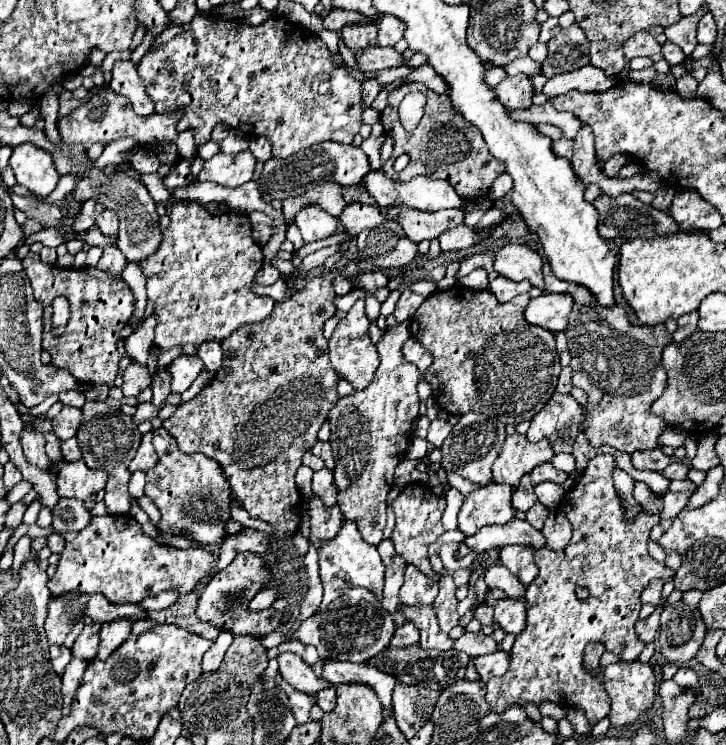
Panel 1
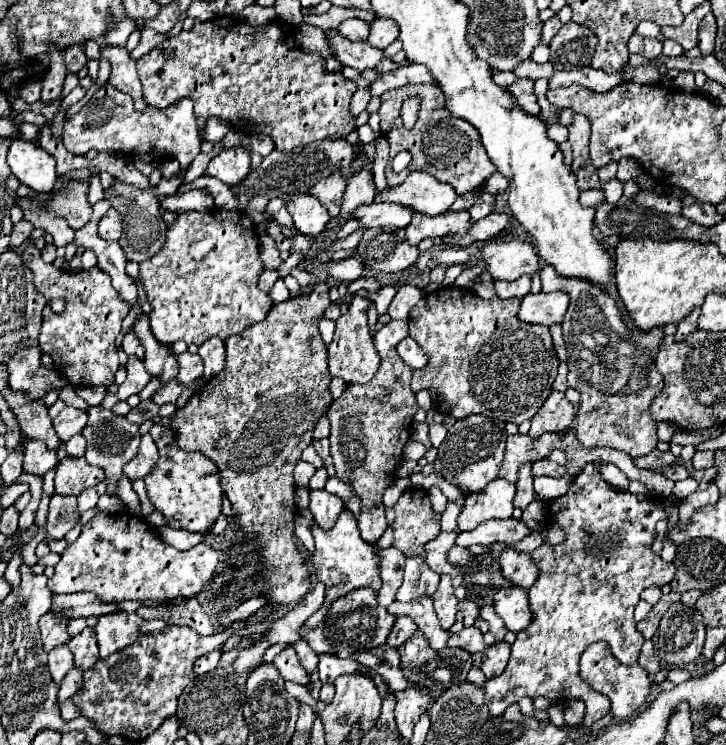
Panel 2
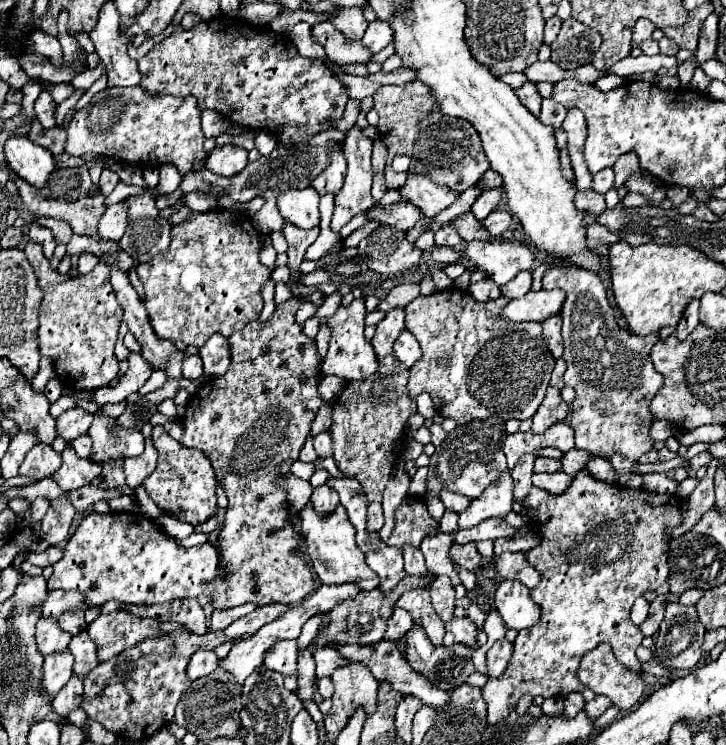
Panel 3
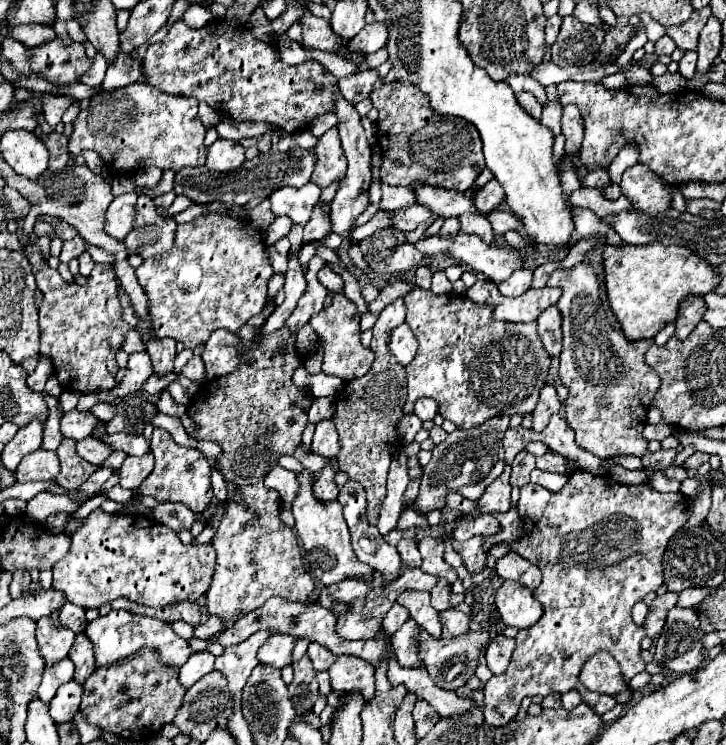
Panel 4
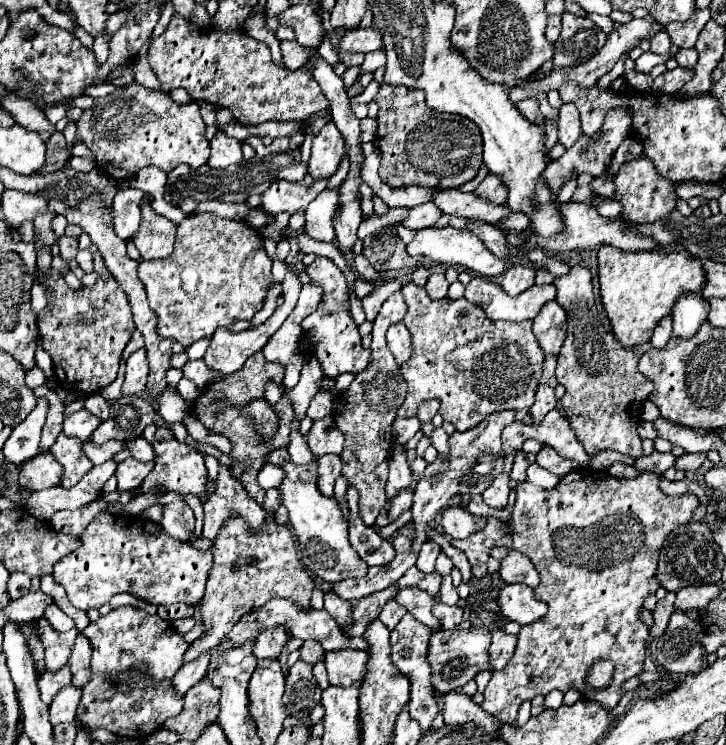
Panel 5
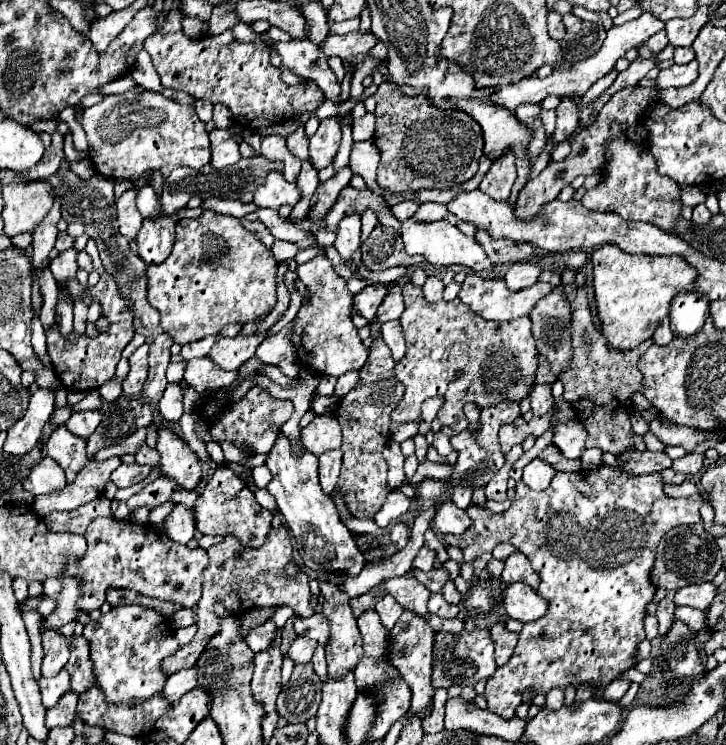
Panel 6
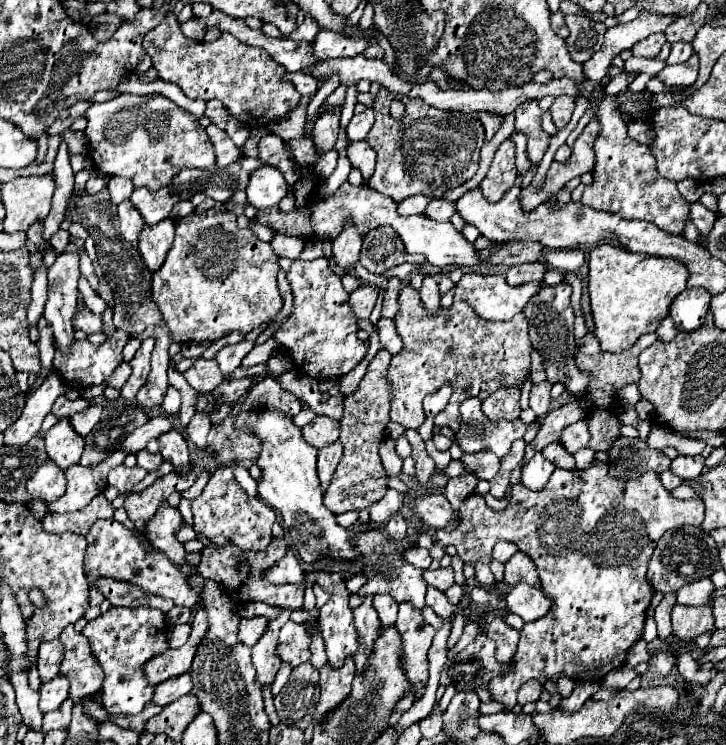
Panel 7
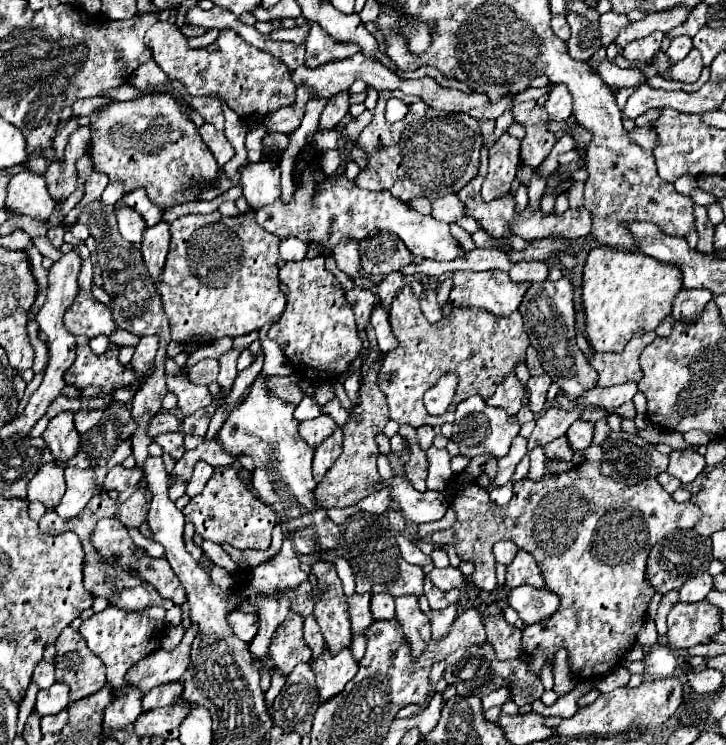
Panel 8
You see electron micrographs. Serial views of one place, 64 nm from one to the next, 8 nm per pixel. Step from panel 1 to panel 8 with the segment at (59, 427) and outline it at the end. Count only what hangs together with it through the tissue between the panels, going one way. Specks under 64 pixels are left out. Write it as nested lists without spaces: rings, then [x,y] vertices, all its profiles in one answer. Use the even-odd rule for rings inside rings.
[[[80,410],[74,414],[74,424],[76,424],[76,430],[80,434],[84,434],[86,430],[94,428],[98,422],[100,422],[100,416],[102,416],[102,410]]]

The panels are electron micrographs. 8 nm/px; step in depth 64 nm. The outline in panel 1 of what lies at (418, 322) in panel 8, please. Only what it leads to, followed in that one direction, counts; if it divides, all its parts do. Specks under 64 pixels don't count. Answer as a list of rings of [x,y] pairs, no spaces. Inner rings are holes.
[[[454,286],[448,290],[436,290],[420,304],[410,320],[410,334],[434,358],[432,366],[420,376],[420,382],[428,382],[432,386],[432,398],[438,410],[454,416],[480,412],[488,418],[516,426],[524,420],[532,420],[536,412],[550,400],[562,366],[556,352],[554,334],[524,320],[524,308],[528,300],[530,296],[522,294],[516,300],[502,304],[496,302],[496,296],[490,290],[468,290],[464,286],[458,290],[458,286]]]

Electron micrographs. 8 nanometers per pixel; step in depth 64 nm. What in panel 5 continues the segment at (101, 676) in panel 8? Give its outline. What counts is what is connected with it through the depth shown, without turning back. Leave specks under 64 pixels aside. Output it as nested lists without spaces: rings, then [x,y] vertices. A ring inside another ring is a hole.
[[[56,604],[46,606],[44,618],[46,618],[56,630],[70,630],[70,628],[74,628],[74,620],[72,620],[70,616],[66,616]],[[80,634],[72,646],[72,656],[70,656],[70,670],[72,670],[72,684],[76,688],[82,688],[84,682],[88,682],[88,678],[92,678],[90,674],[90,652],[92,646],[88,642],[88,638],[84,634]]]

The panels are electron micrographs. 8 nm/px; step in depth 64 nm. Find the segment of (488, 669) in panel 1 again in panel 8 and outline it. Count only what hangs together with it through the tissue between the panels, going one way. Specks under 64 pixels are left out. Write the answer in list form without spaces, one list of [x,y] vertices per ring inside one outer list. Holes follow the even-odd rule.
[[[502,614],[488,616],[484,620],[484,630],[488,634],[488,642],[492,644],[498,660],[512,660],[522,656],[522,650],[520,650],[522,630],[508,624]]]

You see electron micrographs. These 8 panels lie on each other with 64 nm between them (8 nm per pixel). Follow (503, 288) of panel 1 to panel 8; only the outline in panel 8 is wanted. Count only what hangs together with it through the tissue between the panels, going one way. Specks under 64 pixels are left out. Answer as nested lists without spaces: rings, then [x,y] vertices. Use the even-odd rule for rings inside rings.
[[[516,262],[510,270],[514,282],[544,282],[548,278],[546,262]]]

